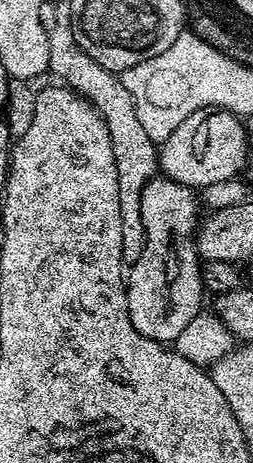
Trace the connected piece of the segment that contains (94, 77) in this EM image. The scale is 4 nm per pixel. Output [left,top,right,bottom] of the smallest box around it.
[49,17,158,265]

